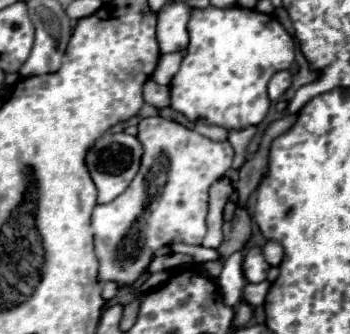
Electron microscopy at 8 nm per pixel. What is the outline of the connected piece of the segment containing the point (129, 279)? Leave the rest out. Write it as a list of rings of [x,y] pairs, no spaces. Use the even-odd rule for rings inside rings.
[[[161,116],[143,118],[137,126],[137,140],[143,144],[141,168],[129,188],[117,196],[111,204],[95,206],[91,216],[91,226],[95,234],[95,254],[99,258],[99,280],[115,280],[121,288],[129,288],[135,284],[147,270],[147,264],[155,250],[167,244],[201,244],[207,234],[207,188],[223,178],[223,174],[231,168],[233,148],[227,140],[215,142],[197,130],[191,130],[175,120],[167,120]]]

